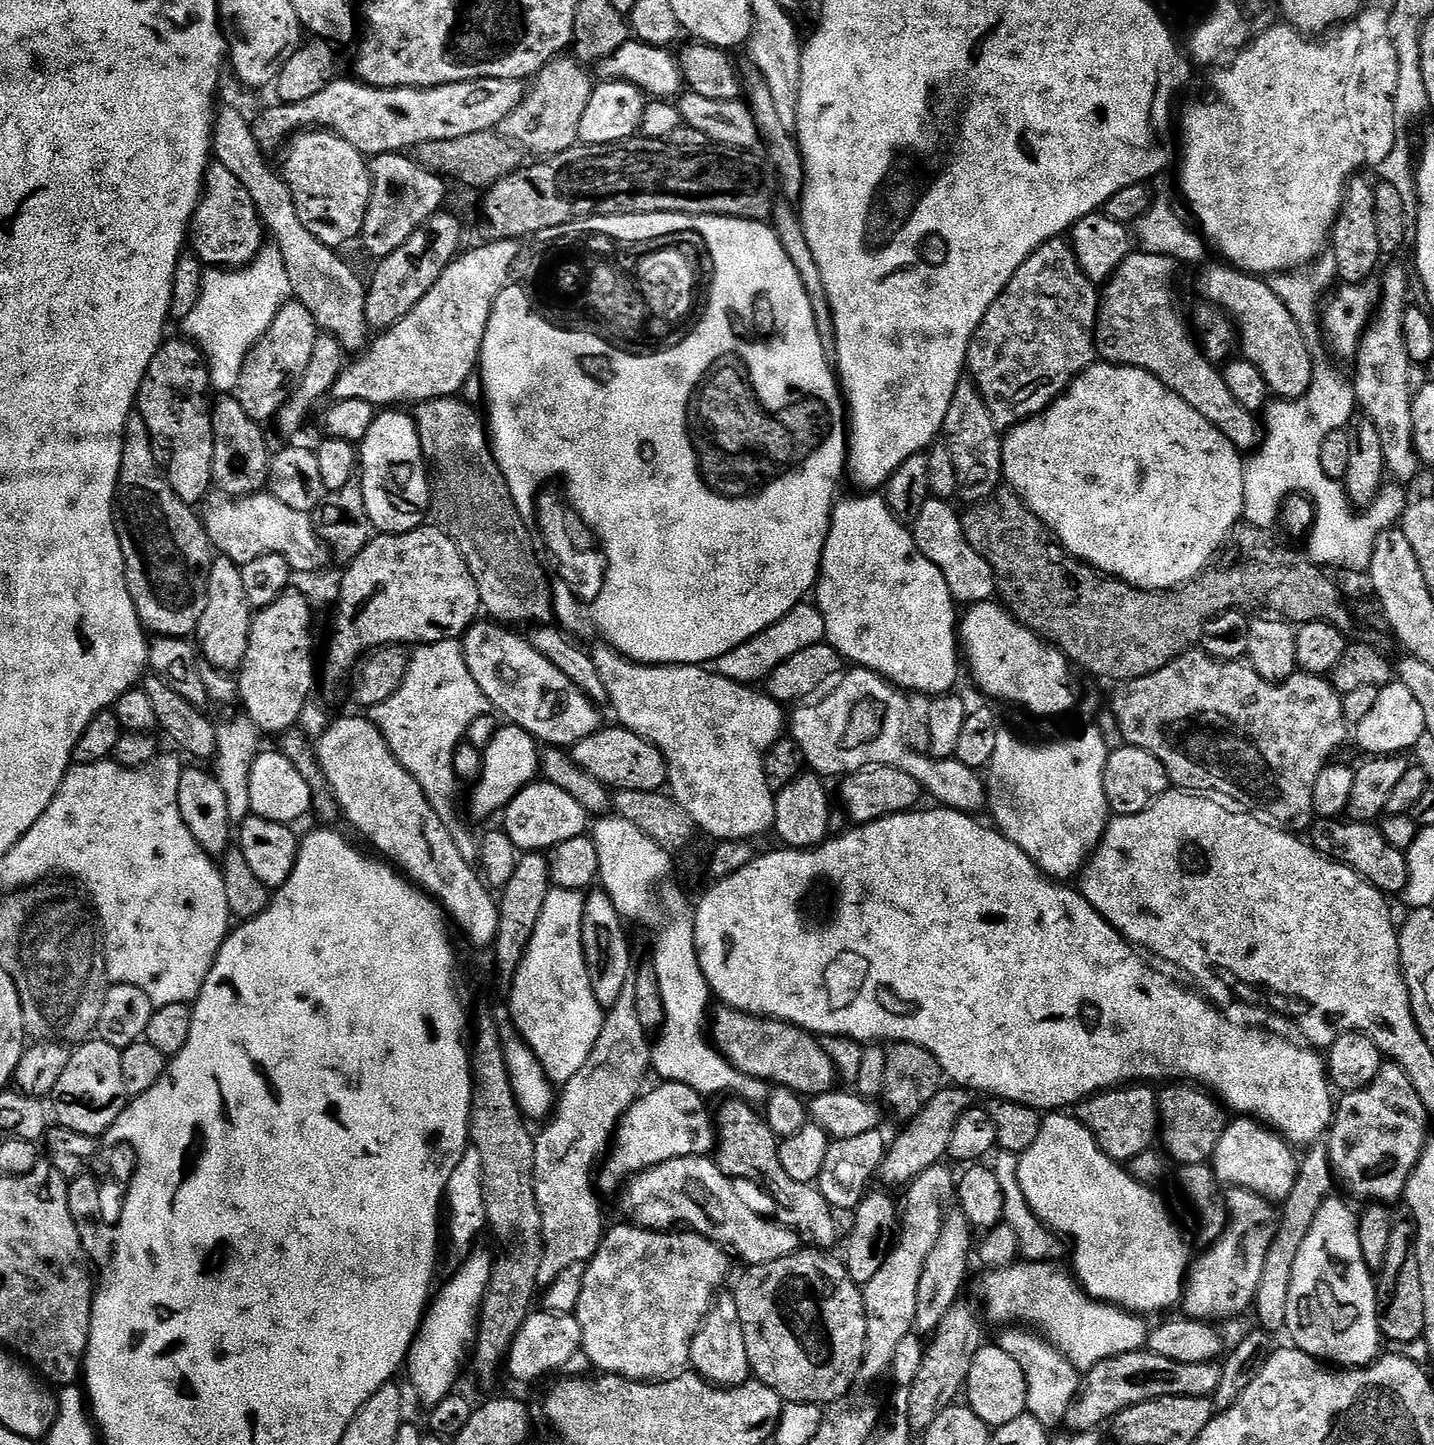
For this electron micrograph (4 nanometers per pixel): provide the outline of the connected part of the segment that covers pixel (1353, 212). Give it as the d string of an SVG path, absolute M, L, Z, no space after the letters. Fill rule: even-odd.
M1357 174L1348 181L1344 188L1344 197L1340 202L1340 212L1336 215L1336 225L1332 227L1330 251L1334 254L1337 277L1346 284L1362 284L1382 259L1376 234L1376 189L1367 184Z

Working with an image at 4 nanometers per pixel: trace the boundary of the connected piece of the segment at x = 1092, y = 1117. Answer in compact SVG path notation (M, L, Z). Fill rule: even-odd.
M1125 1086L1089 1096L1075 1105L1074 1116L1096 1141L1097 1147L1117 1162L1127 1162L1149 1151L1158 1136L1158 1096L1148 1086ZM1153 1140L1153 1144L1152 1144Z

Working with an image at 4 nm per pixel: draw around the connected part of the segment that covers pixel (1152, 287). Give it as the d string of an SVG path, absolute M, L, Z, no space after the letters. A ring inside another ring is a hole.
M1143 250L1133 251L1124 259L1098 296L1095 351L1101 361L1109 364L1146 370L1182 398L1182 402L1202 414L1202 418L1213 424L1237 452L1251 453L1262 439L1261 421L1237 403L1226 390L1223 375L1212 369L1213 361L1203 351L1200 353L1192 342L1192 336L1184 325L1184 316L1176 309L1176 296L1172 293L1176 268L1177 261L1171 256L1149 255Z

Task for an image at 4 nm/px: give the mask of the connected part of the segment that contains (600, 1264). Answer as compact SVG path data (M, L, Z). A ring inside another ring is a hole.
M620 1222L617 1228L609 1227L600 1243L600 1249L587 1261L582 1282L582 1294L578 1294L578 1306L574 1313L578 1326L582 1332L582 1352L601 1373L609 1376L623 1376L626 1380L637 1382L663 1382L687 1369L690 1364L690 1350L692 1339L700 1325L709 1319L710 1309L721 1291L720 1283L728 1272L729 1257L715 1244L708 1243L703 1237L690 1230L673 1230L670 1232L650 1232L644 1228L637 1228L628 1222Z

